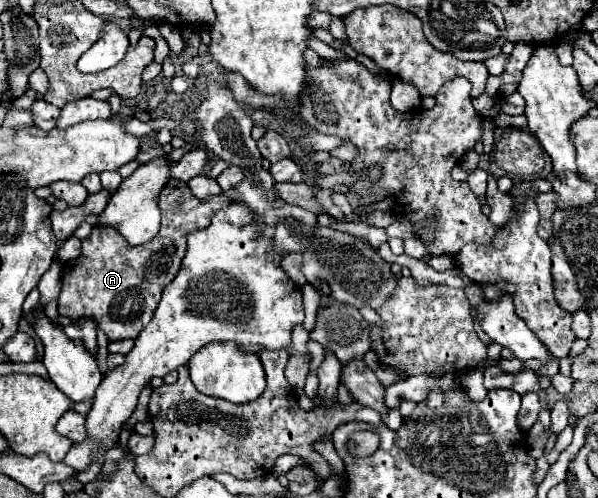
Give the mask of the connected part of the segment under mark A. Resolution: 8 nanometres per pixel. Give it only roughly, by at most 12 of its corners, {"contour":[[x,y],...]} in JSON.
{"contour":[[172,179],[156,239],[94,225],[62,265],[58,313],[136,339],[186,237],[230,199]]}

